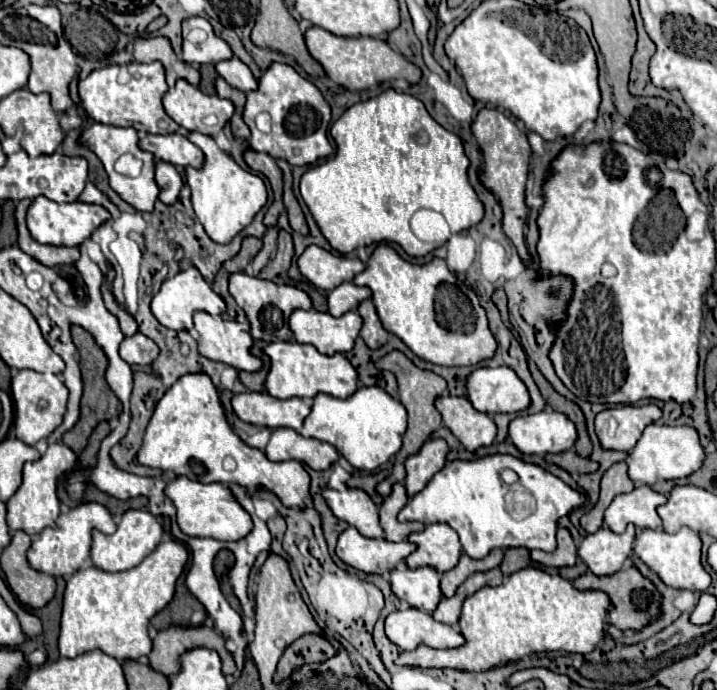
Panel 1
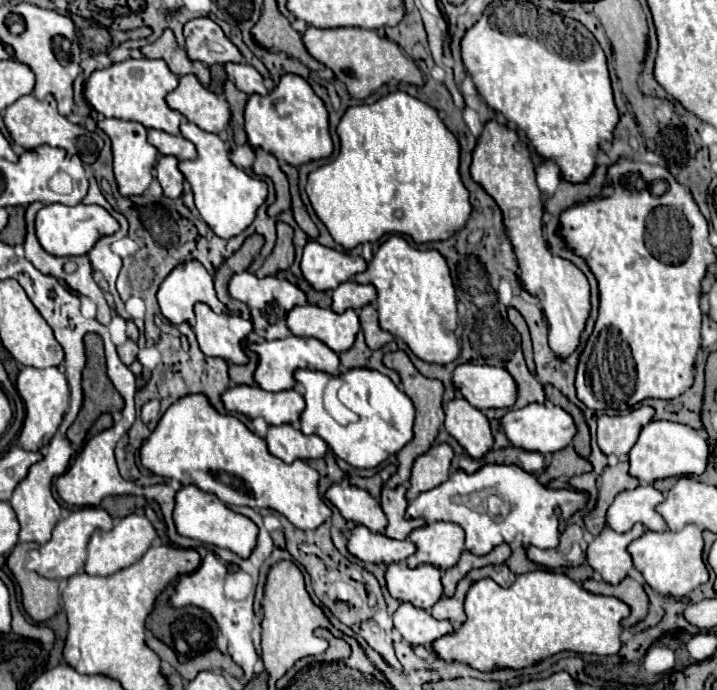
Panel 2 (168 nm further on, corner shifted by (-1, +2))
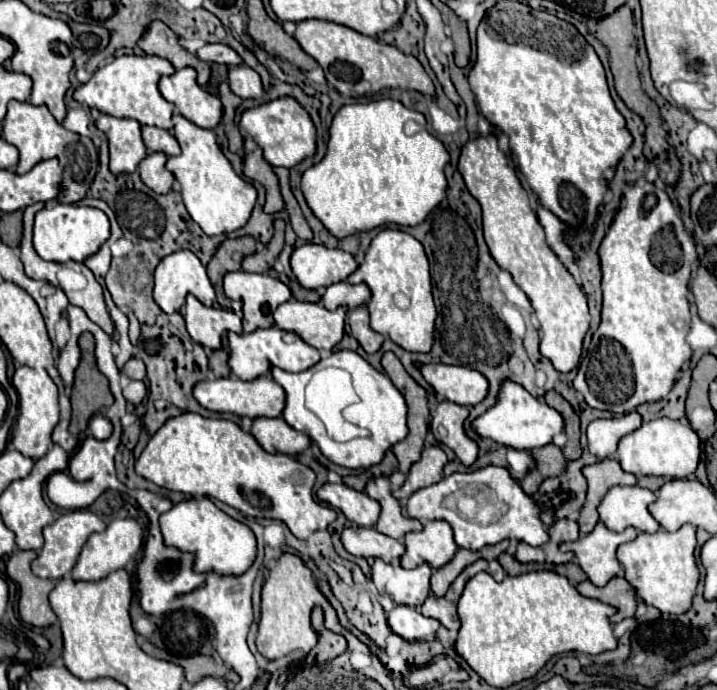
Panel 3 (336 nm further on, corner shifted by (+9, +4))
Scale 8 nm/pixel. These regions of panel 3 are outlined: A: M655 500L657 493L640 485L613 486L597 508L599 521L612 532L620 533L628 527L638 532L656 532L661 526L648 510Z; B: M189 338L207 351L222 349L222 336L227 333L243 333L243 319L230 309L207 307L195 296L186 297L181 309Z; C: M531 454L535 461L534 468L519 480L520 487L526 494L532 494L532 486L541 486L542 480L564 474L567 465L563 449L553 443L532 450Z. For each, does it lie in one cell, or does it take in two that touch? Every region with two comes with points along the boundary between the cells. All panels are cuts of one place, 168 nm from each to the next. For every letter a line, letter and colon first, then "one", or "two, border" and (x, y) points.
A: one
B: one
C: one

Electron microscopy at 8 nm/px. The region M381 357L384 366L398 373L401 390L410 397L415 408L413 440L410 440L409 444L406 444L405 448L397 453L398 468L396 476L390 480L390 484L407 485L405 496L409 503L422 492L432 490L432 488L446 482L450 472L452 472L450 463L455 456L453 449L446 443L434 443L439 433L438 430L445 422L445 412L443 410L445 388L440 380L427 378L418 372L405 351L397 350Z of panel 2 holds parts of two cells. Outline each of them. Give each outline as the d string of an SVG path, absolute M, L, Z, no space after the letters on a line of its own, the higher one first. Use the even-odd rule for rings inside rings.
M402 350L396 352L390 352L383 356L384 366L395 370L399 375L401 390L410 397L415 408L415 420L413 423L413 440L410 440L409 444L406 444L405 448L402 448L397 453L397 472L396 476L390 480L390 484L407 485L411 476L411 470L418 456L422 456L425 452L428 452L433 446L433 443L438 436L439 429L445 422L445 412L443 410L444 392L445 388L440 380L430 379L422 375L415 365L411 362L408 354Z
M433 443L428 452L416 458L405 494L408 503L415 500L422 492L432 490L448 480L452 472L450 463L454 456L449 444Z

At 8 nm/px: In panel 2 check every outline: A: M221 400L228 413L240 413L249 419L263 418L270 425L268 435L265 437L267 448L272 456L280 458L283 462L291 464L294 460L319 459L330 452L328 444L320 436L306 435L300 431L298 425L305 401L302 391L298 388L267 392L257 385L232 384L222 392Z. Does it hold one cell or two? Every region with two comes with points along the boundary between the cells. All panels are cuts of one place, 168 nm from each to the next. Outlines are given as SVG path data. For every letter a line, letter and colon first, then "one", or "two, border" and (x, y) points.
A: two, border (270, 426), (280, 423), (292, 423), (297, 426)

